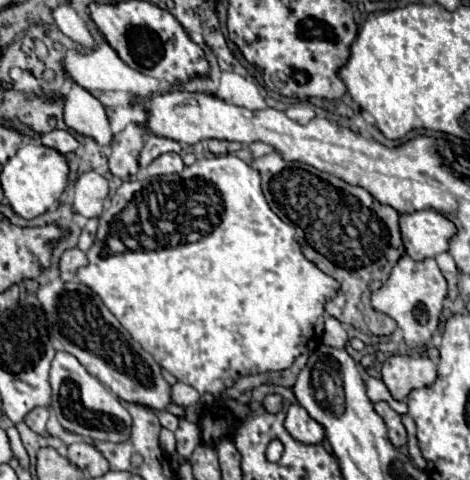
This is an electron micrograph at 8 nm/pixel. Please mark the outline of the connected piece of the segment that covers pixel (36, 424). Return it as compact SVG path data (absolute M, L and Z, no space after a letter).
M33 408L33 410L25 416L25 424L27 424L33 432L37 432L37 434L41 434L41 436L47 436L47 428L45 428L47 420L49 420L49 410L47 410L47 408Z

